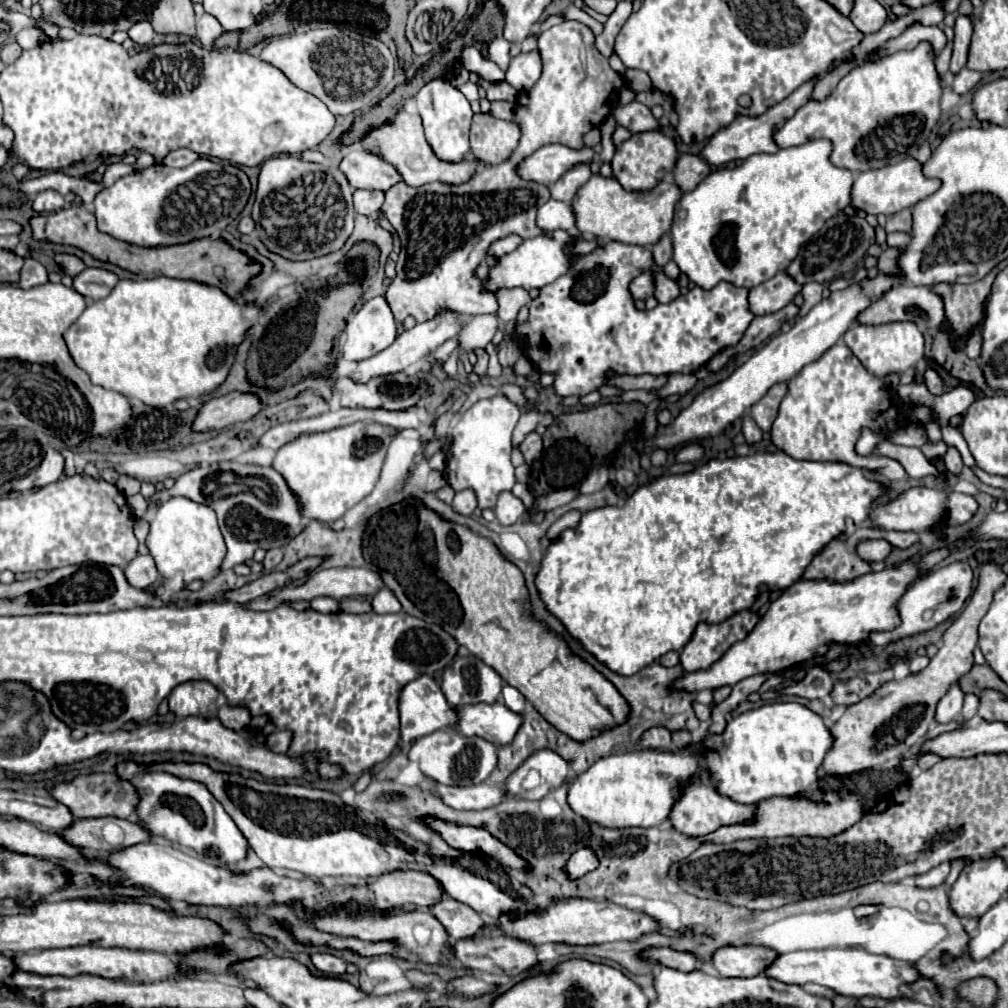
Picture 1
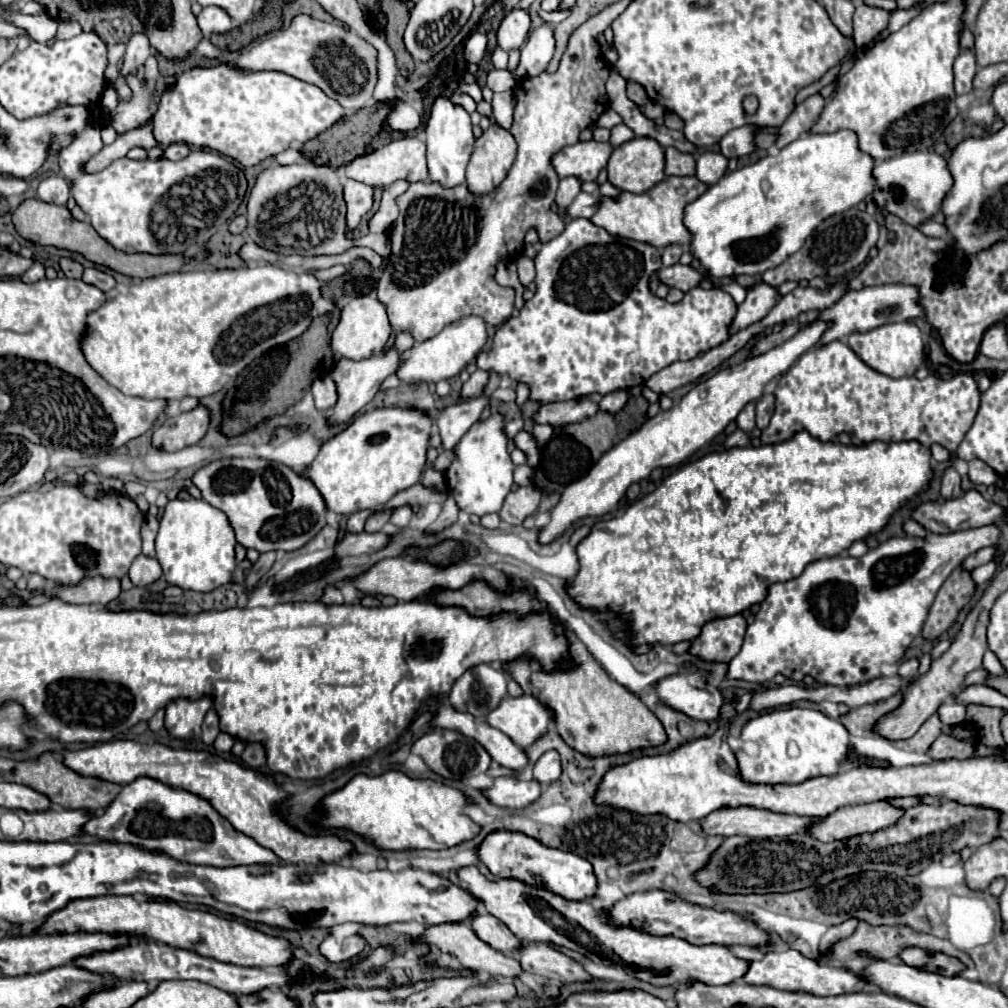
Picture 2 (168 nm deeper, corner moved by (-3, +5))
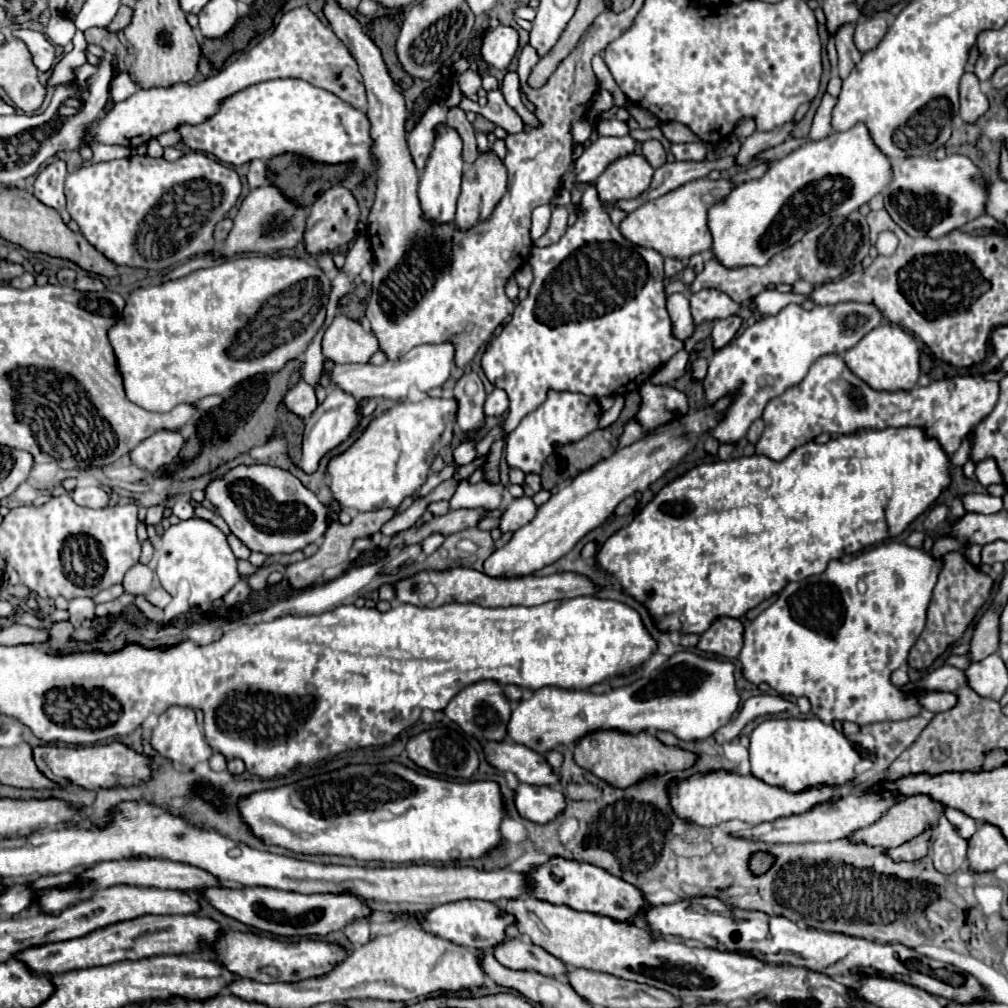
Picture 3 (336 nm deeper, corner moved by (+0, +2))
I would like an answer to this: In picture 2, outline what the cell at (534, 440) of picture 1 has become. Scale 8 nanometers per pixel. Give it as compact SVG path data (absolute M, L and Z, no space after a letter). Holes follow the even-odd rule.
M519 431L519 433L514 438L516 448L522 450L527 456L527 463L529 467L537 469L537 465L541 461L541 456L539 455L539 449L537 442L531 433L525 433L525 431Z

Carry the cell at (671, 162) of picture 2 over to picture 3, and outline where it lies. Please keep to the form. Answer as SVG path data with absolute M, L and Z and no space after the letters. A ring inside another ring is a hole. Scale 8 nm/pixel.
M648 140L642 144L642 154L652 164L652 168L660 168L666 164L666 150L658 140Z

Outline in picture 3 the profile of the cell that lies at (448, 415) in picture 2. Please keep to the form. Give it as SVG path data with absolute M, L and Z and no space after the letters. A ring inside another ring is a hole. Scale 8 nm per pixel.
M494 388L492 394L488 394L484 402L484 414L486 416L502 416L508 412L508 396L504 390Z

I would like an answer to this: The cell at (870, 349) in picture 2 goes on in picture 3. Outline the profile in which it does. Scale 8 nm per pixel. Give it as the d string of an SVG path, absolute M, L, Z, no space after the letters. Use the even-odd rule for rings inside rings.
M882 324L868 332L856 346L844 352L846 366L874 390L910 390L920 371L920 346L915 336L896 324Z

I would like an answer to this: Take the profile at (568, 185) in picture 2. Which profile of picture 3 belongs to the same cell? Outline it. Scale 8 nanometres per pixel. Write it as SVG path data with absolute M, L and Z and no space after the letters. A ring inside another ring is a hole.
M554 206L550 228L542 238L536 240L536 246L548 246L548 244L554 244L556 240L560 240L560 236L564 234L564 228L568 228L568 214L570 214L568 206Z

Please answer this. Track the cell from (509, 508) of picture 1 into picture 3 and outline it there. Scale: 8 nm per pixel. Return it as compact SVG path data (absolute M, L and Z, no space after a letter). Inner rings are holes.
M520 496L514 498L502 512L500 516L500 530L502 532L516 532L524 524L528 524L536 514L536 504L532 502L530 496Z

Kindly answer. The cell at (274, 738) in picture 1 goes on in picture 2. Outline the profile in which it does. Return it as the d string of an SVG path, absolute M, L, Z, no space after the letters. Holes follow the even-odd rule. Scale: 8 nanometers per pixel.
M251 743L251 745L245 747L241 759L243 759L243 763L247 767L257 769L257 767L263 767L265 765L265 751L263 751L263 747L259 743Z

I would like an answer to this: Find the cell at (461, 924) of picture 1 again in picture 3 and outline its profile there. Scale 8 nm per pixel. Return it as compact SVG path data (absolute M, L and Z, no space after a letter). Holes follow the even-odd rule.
M508 928L508 936L502 944L492 948L494 958L512 970L534 970L544 976L564 976L566 964L552 954L548 954L544 948L532 944L526 936L520 936L514 928Z

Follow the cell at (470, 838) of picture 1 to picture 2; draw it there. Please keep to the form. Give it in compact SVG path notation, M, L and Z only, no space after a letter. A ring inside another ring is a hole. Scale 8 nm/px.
M495 831L485 837L477 853L495 877L509 877L509 879L523 881L527 885L543 887L569 901L587 901L597 893L597 887L599 887L589 861L585 861L583 857L575 853L547 847L541 841L535 841L533 837L527 837L523 833Z

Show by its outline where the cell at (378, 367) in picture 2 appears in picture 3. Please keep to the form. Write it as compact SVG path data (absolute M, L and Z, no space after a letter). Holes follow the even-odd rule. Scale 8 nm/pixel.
M330 386L328 388L328 396L326 400L314 410L314 414L310 416L306 430L304 430L304 442L302 442L302 470L304 472L314 472L318 468L320 458L330 452L332 448L340 446L360 424L362 414L360 414L360 400L348 392L344 392L338 386Z

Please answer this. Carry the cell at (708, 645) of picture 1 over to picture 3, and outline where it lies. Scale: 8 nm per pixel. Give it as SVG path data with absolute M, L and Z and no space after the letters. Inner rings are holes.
M718 618L712 626L700 636L698 650L718 654L724 658L736 658L742 648L744 626L736 618Z

